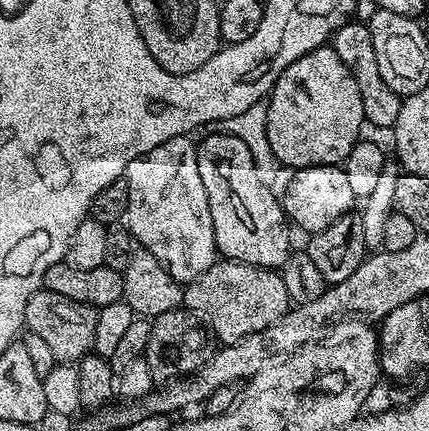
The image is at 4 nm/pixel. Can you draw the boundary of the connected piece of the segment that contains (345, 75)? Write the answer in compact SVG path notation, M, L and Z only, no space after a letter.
M323 46L312 50L308 54L304 54L304 58L296 58L296 62L292 62L292 66L288 66L288 70L284 70L284 74L280 74L280 78L274 83L274 88L270 91L265 110L266 133L268 134L268 142L270 143L270 149L274 154L275 161L279 165L287 164L290 170L311 168L312 166L320 166L321 164L341 165L345 161L346 155L352 150L352 146L357 144L363 135L362 128L364 129L366 118L364 106L360 102L360 86L356 86L356 78L352 78L352 70L348 70L348 66L344 66L344 62L340 60L340 54L336 54L333 46Z

